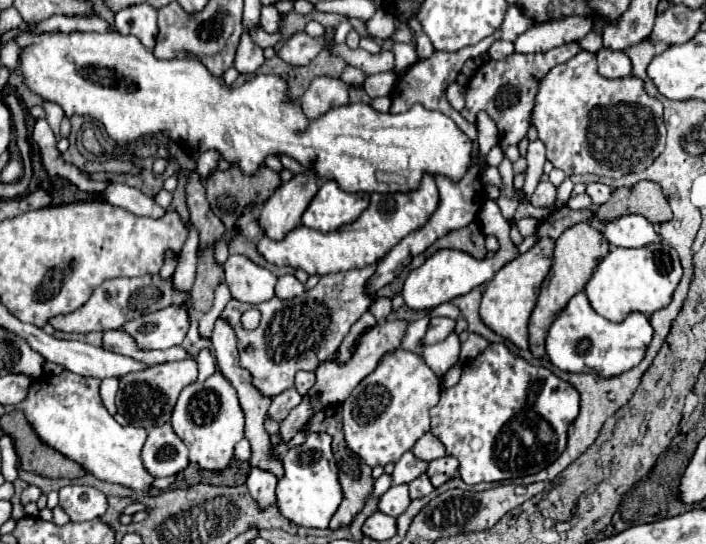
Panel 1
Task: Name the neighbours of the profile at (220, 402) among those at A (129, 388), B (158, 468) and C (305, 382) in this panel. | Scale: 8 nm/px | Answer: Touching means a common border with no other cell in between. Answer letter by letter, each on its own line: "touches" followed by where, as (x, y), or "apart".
A: touches (178, 397)
B: touches (182, 440)
C: apart

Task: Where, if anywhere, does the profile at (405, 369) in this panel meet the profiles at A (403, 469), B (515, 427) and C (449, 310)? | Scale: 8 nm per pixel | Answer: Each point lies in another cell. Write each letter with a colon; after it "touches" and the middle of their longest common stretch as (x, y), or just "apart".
A: touches (402, 455)
B: touches (431, 408)
C: apart

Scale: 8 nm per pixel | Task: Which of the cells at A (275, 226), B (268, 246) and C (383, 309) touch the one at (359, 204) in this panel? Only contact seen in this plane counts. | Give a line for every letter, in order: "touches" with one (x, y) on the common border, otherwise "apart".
A: touches (309, 204)
B: touches (339, 226)
C: apart

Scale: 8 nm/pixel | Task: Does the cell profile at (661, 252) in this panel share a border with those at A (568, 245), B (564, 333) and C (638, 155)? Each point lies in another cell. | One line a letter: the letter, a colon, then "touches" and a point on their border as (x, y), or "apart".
A: touches (596, 269)
B: touches (607, 318)
C: apart

